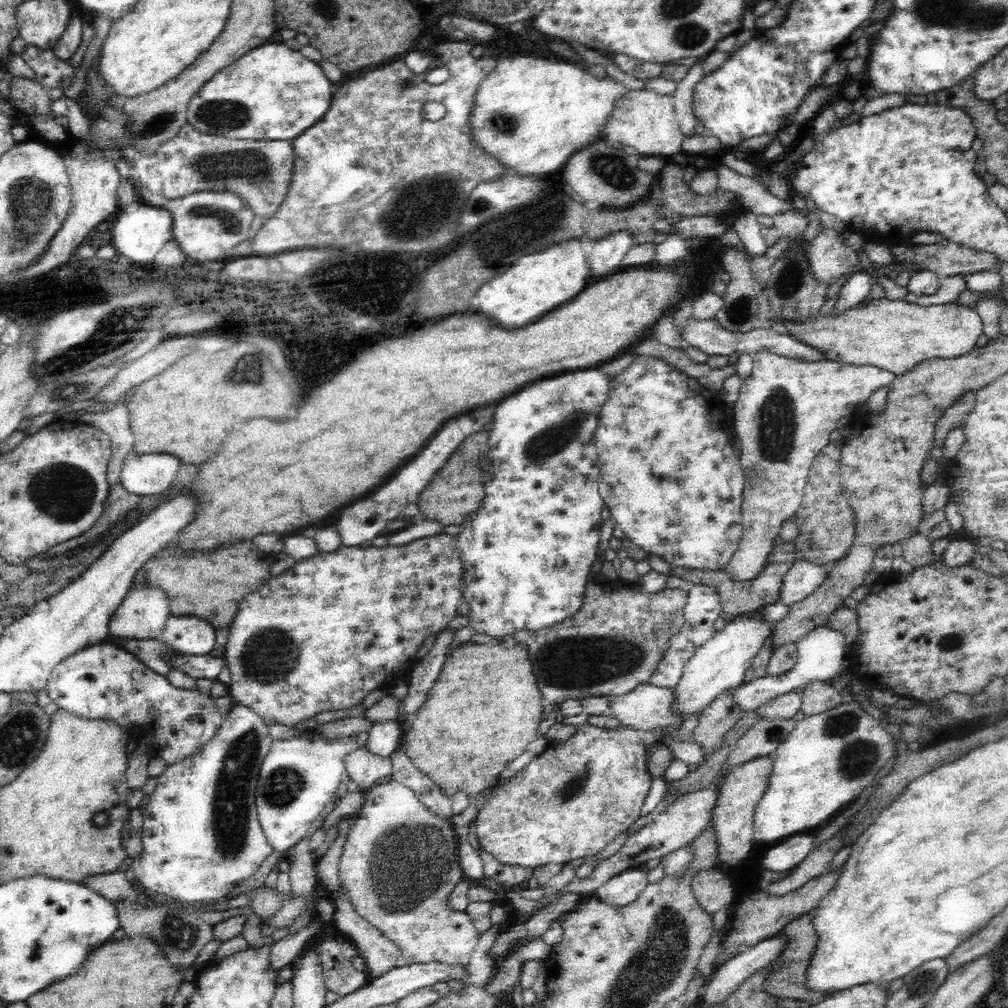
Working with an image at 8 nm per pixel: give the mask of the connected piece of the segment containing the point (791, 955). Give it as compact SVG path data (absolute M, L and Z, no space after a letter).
M812 912L800 915L785 926L784 933L788 937L788 944L782 950L782 954L766 966L770 967L770 972L764 980L764 991L768 991L773 997L798 999L813 1005L828 996L824 991L813 991L806 987L806 970L810 966L810 958L812 958L816 944L818 944L818 933L812 924L812 915Z

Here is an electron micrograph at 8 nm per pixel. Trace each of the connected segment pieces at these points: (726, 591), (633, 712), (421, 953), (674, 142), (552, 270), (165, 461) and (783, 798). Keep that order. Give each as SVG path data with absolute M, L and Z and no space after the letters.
M778 535L774 540L763 572L760 572L758 578L749 580L748 582L736 582L734 579L727 579L725 573L722 571L686 570L686 568L673 565L670 574L689 580L694 585L703 584L716 587L718 595L720 595L720 601L722 601L722 615L725 614L725 620L729 623L741 614L754 613L760 605L778 603L782 582L784 582L788 570L794 564L795 558L796 547L794 547L794 544L792 542L785 542Z
M650 682L640 684L622 696L610 696L609 708L620 725L642 729L656 729L662 736L670 736L684 720L672 715L673 690Z
M392 778L385 779L374 785L372 791L368 792L368 796L366 796L364 806L360 808L360 812L356 816L356 824L352 826L352 832L348 834L348 840L344 842L343 853L338 863L339 879L342 880L343 892L348 894L348 899L355 906L356 913L360 914L372 926L378 928L380 932L383 932L383 935L388 937L401 950L401 960L406 965L436 961L444 964L466 966L470 962L470 954L474 952L481 933L474 927L465 911L456 911L449 906L449 897L452 894L452 890L456 888L460 881L465 879L462 867L460 867L460 861L458 861L457 848L460 842L451 820L432 813L420 802L419 798L416 797L416 794L408 786Z
M652 89L634 90L620 96L616 100L612 116L608 116L608 122L604 124L603 134L610 143L620 142L624 147L632 146L639 157L683 154L681 144L684 142L684 136L677 121L673 95L660 95Z
M566 240L544 252L524 256L524 260L516 260L512 268L486 282L476 294L480 294L478 304L484 312L494 314L506 328L522 328L576 298L586 288L588 280L588 259L582 253L580 240Z
M132 449L121 468L121 485L132 494L150 496L168 490L178 474L179 458L171 454L138 455Z
M843 701L836 708L812 716L806 715L796 721L792 732L769 755L773 758L769 788L757 804L753 818L753 837L756 843L774 842L830 822L859 798L862 791L876 778L882 766L892 758L893 751L890 735L882 727L880 720L868 714L858 703Z

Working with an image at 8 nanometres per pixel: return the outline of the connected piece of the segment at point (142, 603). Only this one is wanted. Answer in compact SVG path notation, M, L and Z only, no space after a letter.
M133 585L111 616L109 636L123 637L124 640L160 639L167 620L172 616L170 608L170 596L163 591L163 588Z

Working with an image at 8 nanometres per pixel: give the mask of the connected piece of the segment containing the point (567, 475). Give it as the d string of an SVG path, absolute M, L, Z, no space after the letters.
M594 368L594 370L578 370L578 372L568 372L568 374L560 374L560 376L554 376L554 378L546 378L546 380L538 380L536 384L530 384L530 386L526 386L526 388L522 388L520 392L516 392L516 394L512 394L512 396L508 396L508 398L504 398L494 410L496 410L496 414L494 414L494 422L492 422L492 432L489 434L488 445L485 446L484 453L482 454L481 464L482 467L482 475L484 475L485 480L487 480L484 484L484 500L481 501L480 508L476 509L476 512L472 512L472 514L468 514L468 516L464 516L464 522L460 525L463 527L462 531L456 534L456 550L457 550L457 558L460 558L460 564L464 567L464 572L462 572L462 580L464 585L461 586L461 594L462 600L466 598L466 602L470 604L470 608L472 608L472 612L470 612L470 627L472 630L478 630L478 632L484 632L484 634L488 634L488 636L494 636L494 638L504 638L504 636L508 636L508 634L514 634L518 631L535 631L541 629L542 627L548 627L552 625L557 625L558 623L562 623L564 619L567 619L569 616L575 615L576 611L582 606L584 592L586 592L586 587L590 583L590 568L597 560L598 556L598 542L600 536L600 527L602 526L602 506L604 506L603 498L599 494L599 469L597 468L597 446L595 445L595 433L597 430L597 424L599 422L601 405L604 404L606 400L608 400L608 392L609 385L612 384L613 376L608 376L608 374L604 374L602 370L598 370L598 368Z

